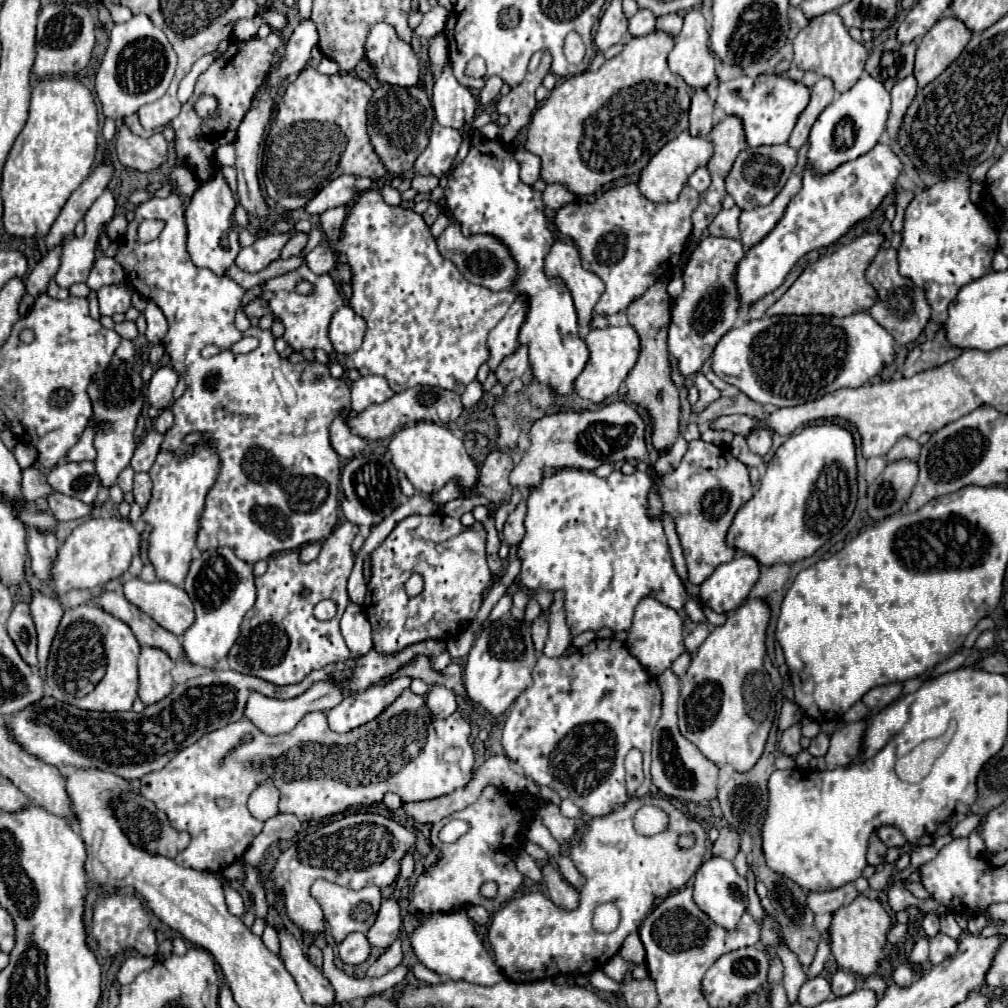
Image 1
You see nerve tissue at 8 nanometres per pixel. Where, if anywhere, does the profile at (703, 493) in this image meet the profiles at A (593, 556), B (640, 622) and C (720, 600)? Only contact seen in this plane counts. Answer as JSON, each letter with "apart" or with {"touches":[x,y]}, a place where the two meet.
{"A":{"touches":[647,504]},"B":"apart","C":{"touches":[713,571]}}

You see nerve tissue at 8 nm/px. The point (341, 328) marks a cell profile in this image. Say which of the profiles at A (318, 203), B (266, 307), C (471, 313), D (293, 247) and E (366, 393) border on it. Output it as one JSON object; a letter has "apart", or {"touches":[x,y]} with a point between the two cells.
{"A":"apart","B":{"touches":[329,324]},"C":{"touches":[365,330]},"D":"apart","E":"apart"}

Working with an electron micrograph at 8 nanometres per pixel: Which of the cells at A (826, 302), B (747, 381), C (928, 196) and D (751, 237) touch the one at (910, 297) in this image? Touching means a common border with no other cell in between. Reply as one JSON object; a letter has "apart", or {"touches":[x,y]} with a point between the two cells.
{"A":{"touches":[867,280]},"B":{"touches":[883,327]},"C":{"touches":[915,284]},"D":"apart"}

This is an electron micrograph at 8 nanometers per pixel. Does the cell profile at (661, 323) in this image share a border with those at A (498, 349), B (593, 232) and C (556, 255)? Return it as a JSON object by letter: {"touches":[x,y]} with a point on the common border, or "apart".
{"A":"apart","B":{"touches":[643,294]},"C":"apart"}

